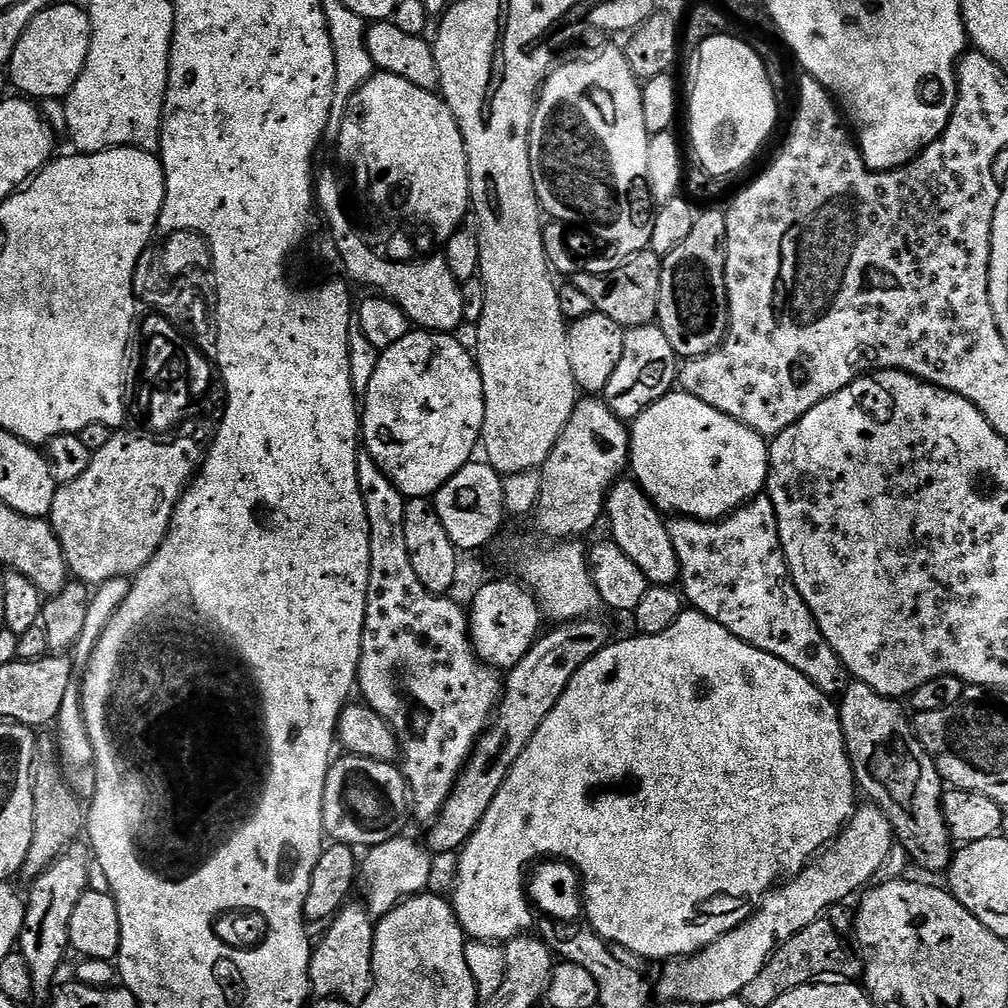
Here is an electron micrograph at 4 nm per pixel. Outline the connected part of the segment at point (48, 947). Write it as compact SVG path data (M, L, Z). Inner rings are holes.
M77 842L66 849L42 875L35 877L31 881L32 889L26 892L24 925L18 950L26 958L26 966L30 966L32 987L37 993L46 991L48 987L51 989L57 983L56 975L64 964L64 955L70 952L70 918L78 906L78 898L89 891L90 870L89 849Z

